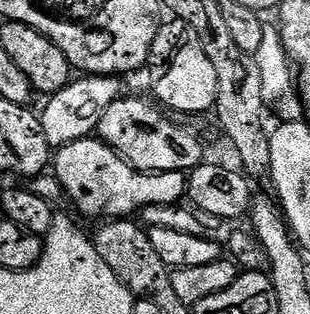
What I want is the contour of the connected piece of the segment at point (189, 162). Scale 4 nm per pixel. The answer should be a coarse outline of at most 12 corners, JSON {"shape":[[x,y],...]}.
{"shape":[[127,93],[97,138],[134,171],[194,171],[198,137]]}

